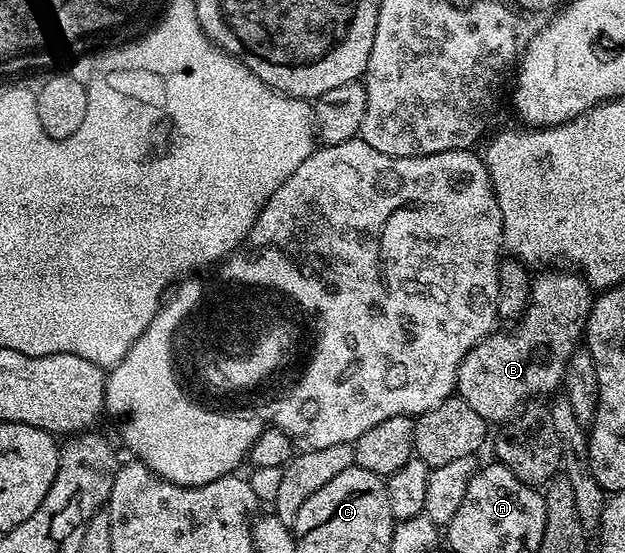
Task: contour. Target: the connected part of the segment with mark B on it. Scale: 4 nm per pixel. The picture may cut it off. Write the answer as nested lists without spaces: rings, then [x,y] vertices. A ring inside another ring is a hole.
[[[546,270],[542,277],[535,279],[530,285],[530,305],[526,307],[526,312],[522,315],[522,319],[513,325],[514,332],[501,332],[495,330],[490,335],[485,336],[484,339],[477,344],[472,351],[464,358],[464,362],[458,371],[458,386],[456,389],[457,395],[462,397],[464,402],[468,402],[468,406],[472,406],[472,410],[476,410],[476,414],[480,414],[480,418],[484,418],[491,425],[501,425],[503,422],[509,421],[530,400],[533,396],[546,396],[550,398],[555,395],[563,387],[566,378],[566,367],[572,358],[574,352],[579,351],[580,345],[583,343],[586,334],[586,323],[590,317],[590,311],[594,305],[596,296],[592,291],[589,282],[586,280],[585,275],[579,274],[574,270],[566,270],[570,272],[554,272],[558,270]]]

